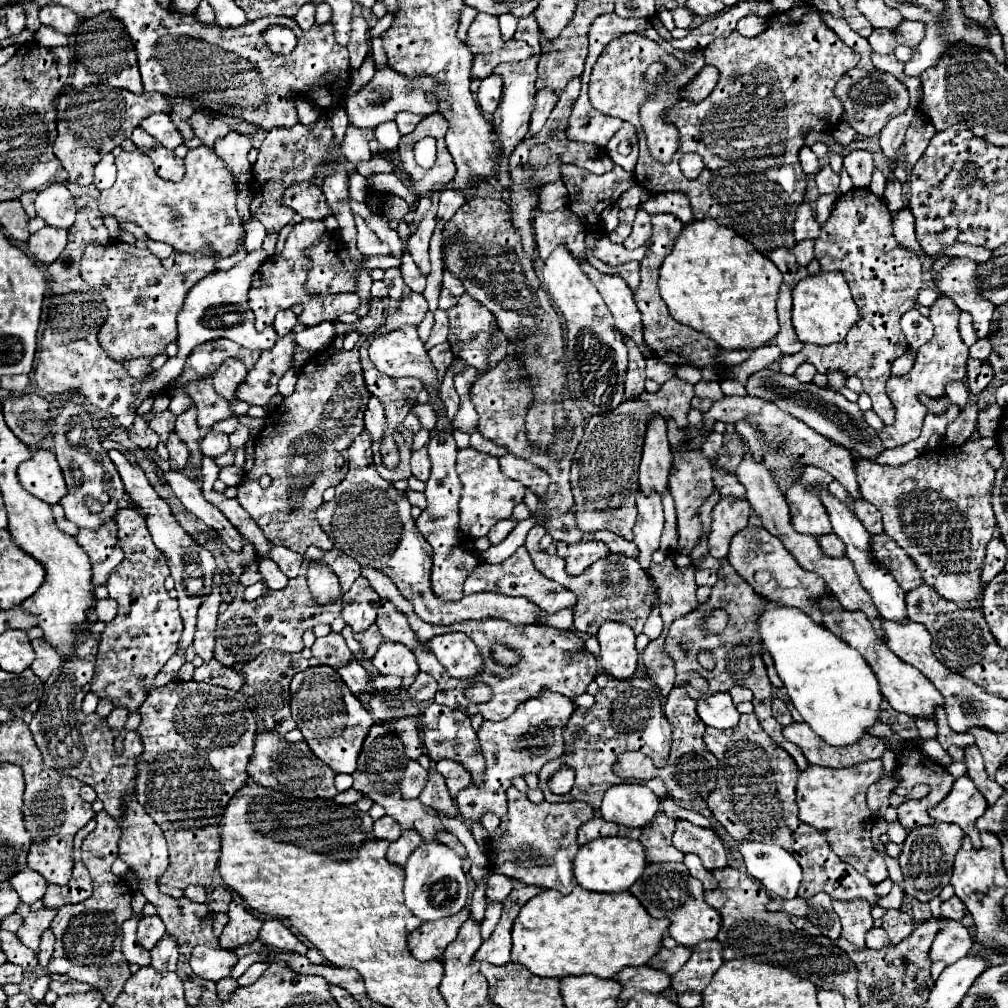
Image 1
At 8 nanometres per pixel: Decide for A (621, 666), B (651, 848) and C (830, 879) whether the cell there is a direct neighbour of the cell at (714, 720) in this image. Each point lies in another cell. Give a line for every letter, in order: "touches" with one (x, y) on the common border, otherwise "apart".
A: apart
B: apart
C: touches (725, 728)

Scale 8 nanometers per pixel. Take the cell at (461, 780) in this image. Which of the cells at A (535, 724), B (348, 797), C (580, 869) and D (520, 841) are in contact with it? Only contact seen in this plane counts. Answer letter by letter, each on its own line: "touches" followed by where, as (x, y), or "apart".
A: touches (462, 789)
B: apart
C: apart
D: apart

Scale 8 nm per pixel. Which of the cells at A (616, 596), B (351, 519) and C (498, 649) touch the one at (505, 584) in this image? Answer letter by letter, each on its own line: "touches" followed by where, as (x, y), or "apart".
A: touches (549, 578)
B: touches (508, 595)
C: apart

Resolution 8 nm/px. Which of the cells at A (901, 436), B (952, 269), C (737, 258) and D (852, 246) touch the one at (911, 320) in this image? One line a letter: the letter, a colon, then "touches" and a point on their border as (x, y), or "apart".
A: touches (932, 335)
B: apart
C: apart
D: touches (902, 329)

